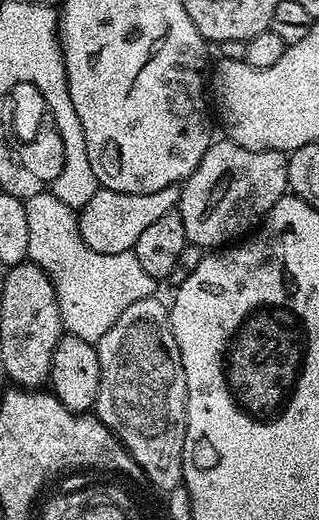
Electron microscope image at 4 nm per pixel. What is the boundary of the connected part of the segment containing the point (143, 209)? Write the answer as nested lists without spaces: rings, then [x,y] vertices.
[[[171,184],[154,194],[126,194],[109,188],[97,187],[94,198],[79,209],[80,236],[90,246],[102,254],[122,254],[135,249],[138,238],[162,214],[173,211],[180,203],[180,184]]]

